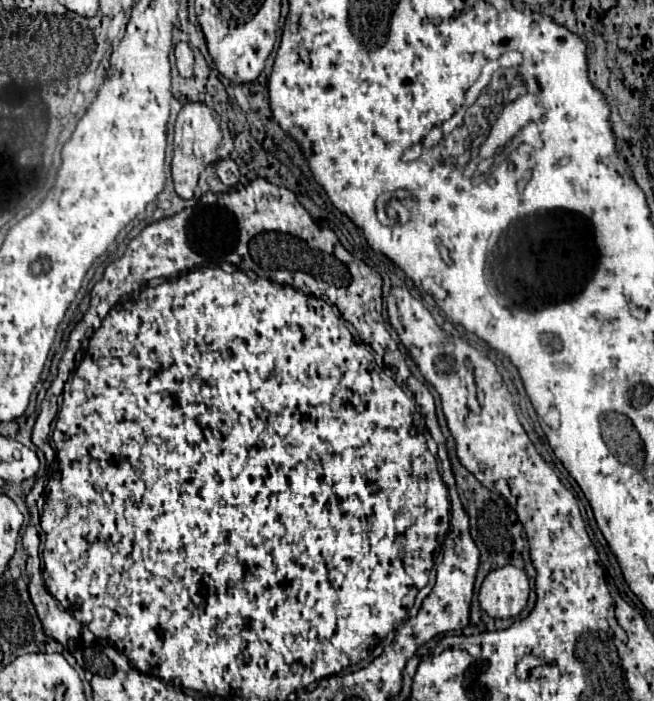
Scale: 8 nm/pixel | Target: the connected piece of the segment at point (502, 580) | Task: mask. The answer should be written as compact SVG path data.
M504 566L492 570L480 586L480 606L492 618L514 618L528 604L530 584L524 570Z

